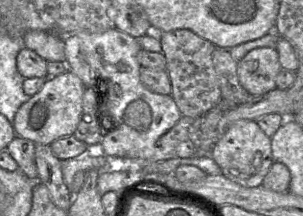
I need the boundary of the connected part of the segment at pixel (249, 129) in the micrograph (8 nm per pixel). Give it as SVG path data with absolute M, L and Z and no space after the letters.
M238 120L231 124L210 150L210 156L220 167L221 174L244 187L260 186L274 163L271 137L253 120Z

